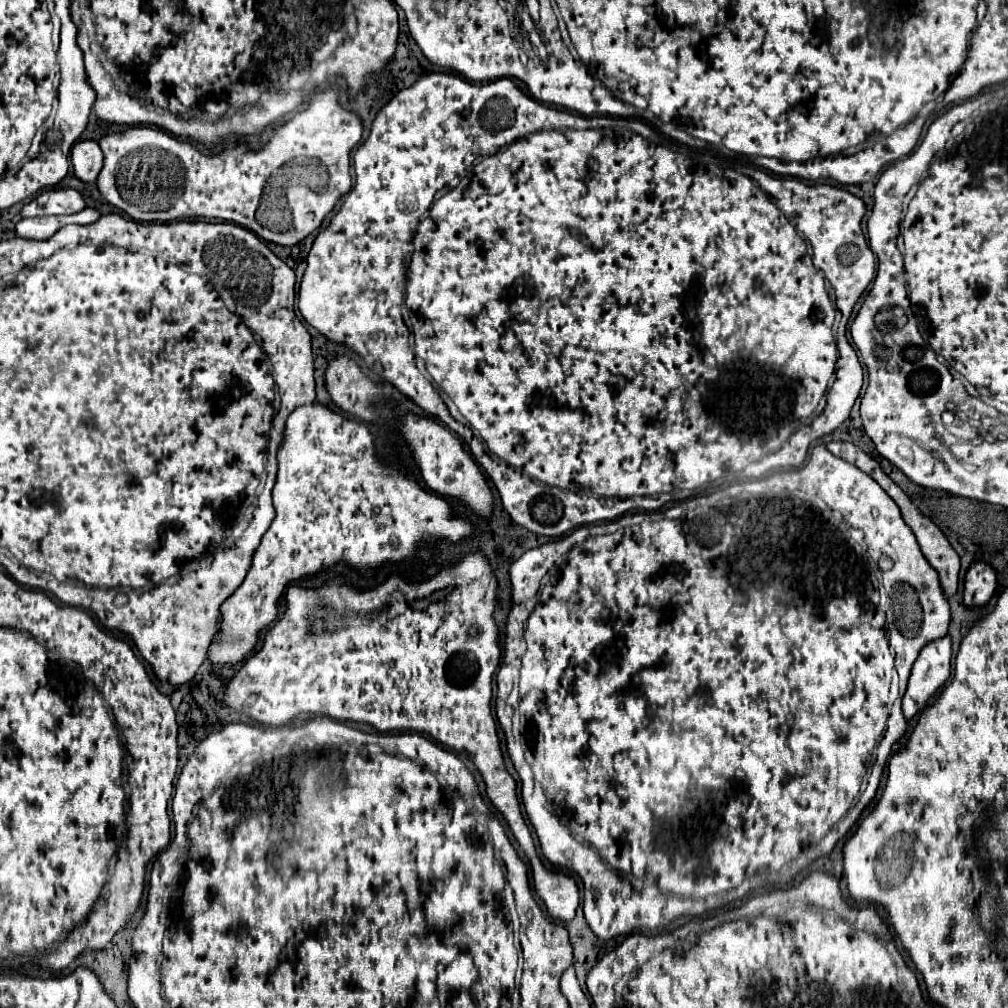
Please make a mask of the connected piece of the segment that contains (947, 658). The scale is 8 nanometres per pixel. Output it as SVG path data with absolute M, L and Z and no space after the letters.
M951 635L927 643L913 663L907 693L903 697L903 713L907 719L917 715L931 697L945 685L951 675Z

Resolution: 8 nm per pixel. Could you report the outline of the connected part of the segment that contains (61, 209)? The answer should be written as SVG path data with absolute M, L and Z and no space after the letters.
M45 189L21 209L21 217L71 215L85 209L83 195L75 189Z

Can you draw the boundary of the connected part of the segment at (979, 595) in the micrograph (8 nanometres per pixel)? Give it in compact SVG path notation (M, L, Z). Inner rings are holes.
M975 561L965 573L965 605L985 605L995 591L995 571L985 561Z

